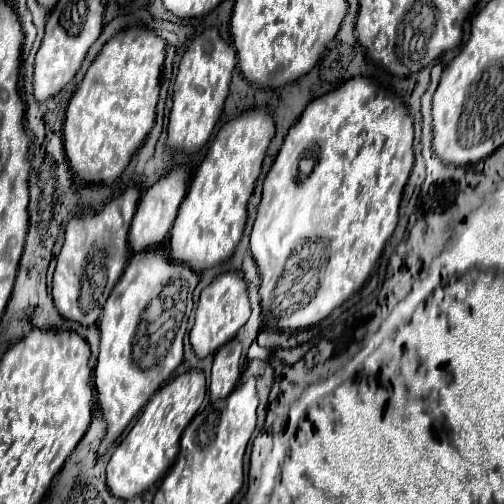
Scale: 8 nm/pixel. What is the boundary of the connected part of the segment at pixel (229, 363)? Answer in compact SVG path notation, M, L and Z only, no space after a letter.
M232 339L214 353L210 387L208 387L212 401L228 397L236 387L240 377L240 351L242 351L240 341Z

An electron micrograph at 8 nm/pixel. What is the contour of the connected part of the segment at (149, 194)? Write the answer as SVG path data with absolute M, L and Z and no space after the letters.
M176 165L168 175L164 175L160 181L156 181L140 199L138 203L138 211L132 219L132 227L130 227L130 247L134 253L150 249L150 247L158 247L160 243L164 243L164 239L168 237L168 231L178 215L178 207L182 203L182 199L186 197L188 191L188 175L186 169L182 165Z

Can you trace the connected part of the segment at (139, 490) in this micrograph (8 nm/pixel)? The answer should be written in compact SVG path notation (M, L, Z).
M196 369L178 375L154 393L130 433L122 439L122 443L116 447L108 461L106 483L114 497L132 499L136 495L142 495L148 487L152 487L158 479L166 475L180 451L180 435L196 415L200 403L204 401L204 395L206 379L204 373Z

